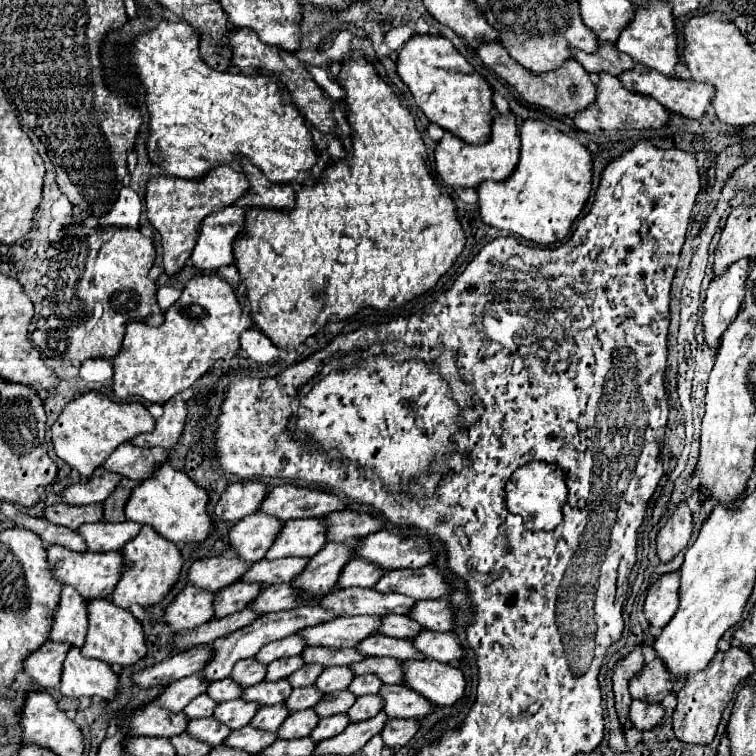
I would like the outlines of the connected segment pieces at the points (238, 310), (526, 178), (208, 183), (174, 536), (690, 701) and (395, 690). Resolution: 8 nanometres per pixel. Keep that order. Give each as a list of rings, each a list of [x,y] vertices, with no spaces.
[[[196,275],[192,277],[180,299],[164,311],[164,323],[150,327],[148,323],[128,323],[126,335],[118,355],[112,359],[114,377],[112,391],[118,399],[144,397],[150,403],[166,403],[176,393],[188,389],[196,379],[200,379],[218,359],[228,359],[238,353],[238,337],[248,329],[252,319],[242,313],[242,307],[234,295],[234,289],[218,275]]]
[[[526,119],[518,133],[522,139],[520,161],[512,175],[504,181],[484,181],[476,187],[480,217],[496,229],[540,245],[562,241],[590,195],[592,157],[582,143],[544,121]]]
[[[216,165],[200,179],[180,179],[168,175],[150,177],[146,185],[146,197],[144,197],[146,215],[152,227],[162,237],[162,249],[164,249],[162,263],[168,275],[178,273],[186,265],[186,259],[190,257],[196,241],[200,219],[204,219],[204,215],[210,215],[212,211],[218,211],[220,207],[226,207],[228,203],[238,199],[246,189],[248,189],[246,175],[240,169],[234,169],[230,165]]]
[[[170,463],[154,467],[152,475],[144,479],[136,489],[132,489],[126,501],[126,519],[136,523],[150,523],[162,537],[174,543],[194,543],[204,541],[212,531],[212,521],[206,513],[208,493],[198,487],[186,473],[176,471]]]
[[[730,647],[728,651],[718,651],[714,659],[708,663],[708,667],[700,675],[692,675],[692,679],[686,679],[686,683],[678,691],[678,705],[672,715],[674,735],[686,743],[710,743],[716,735],[716,727],[724,707],[734,697],[736,685],[744,683],[752,673],[754,663],[744,649]]]
[[[384,685],[384,687],[380,687],[378,695],[384,701],[382,711],[388,717],[418,719],[418,717],[430,713],[430,709],[432,709],[432,703],[428,699],[424,699],[416,691],[408,689],[406,685]]]

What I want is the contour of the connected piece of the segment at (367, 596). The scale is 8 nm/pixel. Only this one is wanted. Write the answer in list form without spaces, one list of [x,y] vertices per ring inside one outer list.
[[[338,589],[330,591],[318,601],[318,607],[334,611],[338,617],[354,617],[354,615],[406,615],[408,607],[416,603],[412,597],[398,593],[378,593],[376,589]]]

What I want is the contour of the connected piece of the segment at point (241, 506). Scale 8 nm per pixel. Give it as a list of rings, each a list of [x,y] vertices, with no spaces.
[[[260,481],[230,483],[214,505],[214,517],[224,521],[226,525],[232,525],[242,517],[256,513],[266,493],[268,487]]]

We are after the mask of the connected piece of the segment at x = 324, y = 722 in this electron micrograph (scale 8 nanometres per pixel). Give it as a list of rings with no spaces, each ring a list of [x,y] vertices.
[[[334,715],[334,717],[328,717],[328,719],[320,719],[318,725],[314,727],[314,731],[310,733],[310,739],[314,743],[318,743],[318,741],[324,741],[324,739],[330,739],[330,737],[342,733],[346,727],[348,727],[346,715]]]

